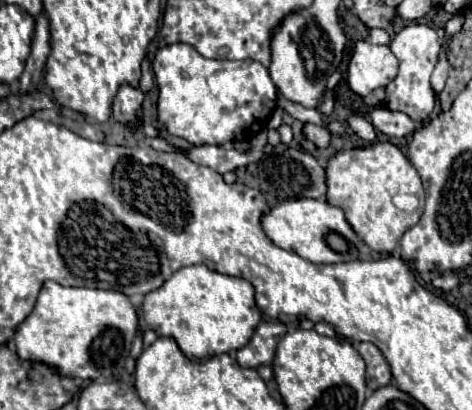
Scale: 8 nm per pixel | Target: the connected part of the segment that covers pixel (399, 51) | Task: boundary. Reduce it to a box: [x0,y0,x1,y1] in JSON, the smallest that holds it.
[385,25,443,123]

